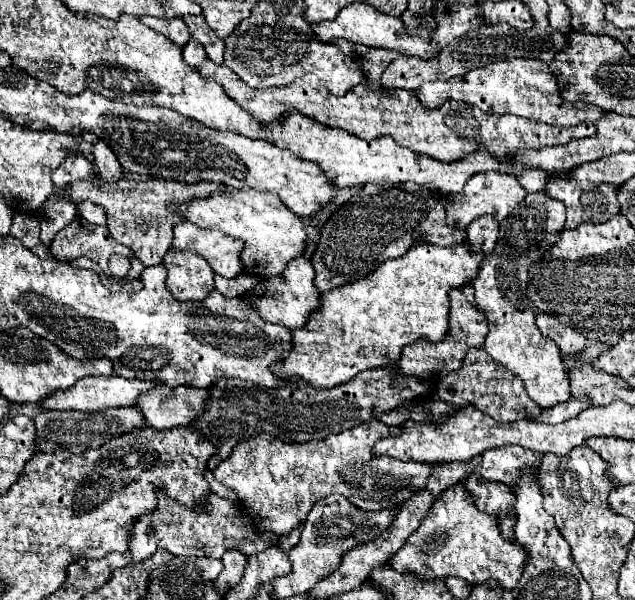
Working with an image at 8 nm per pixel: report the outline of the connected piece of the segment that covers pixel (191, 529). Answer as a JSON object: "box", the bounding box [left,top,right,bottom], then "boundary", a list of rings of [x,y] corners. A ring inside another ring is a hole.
{"box":[129,489,281,563],"boundary":[[[161,489],[155,491],[157,495],[157,507],[151,515],[139,515],[129,529],[129,551],[131,551],[131,563],[139,563],[147,557],[151,557],[155,551],[165,549],[171,555],[193,555],[193,557],[211,557],[221,559],[225,551],[237,549],[243,555],[251,557],[259,551],[265,551],[269,547],[279,547],[281,535],[273,531],[259,529],[247,515],[243,513],[241,505],[237,501],[223,499],[215,493],[209,493],[209,497],[201,503],[203,511],[185,507],[165,495]]]}

